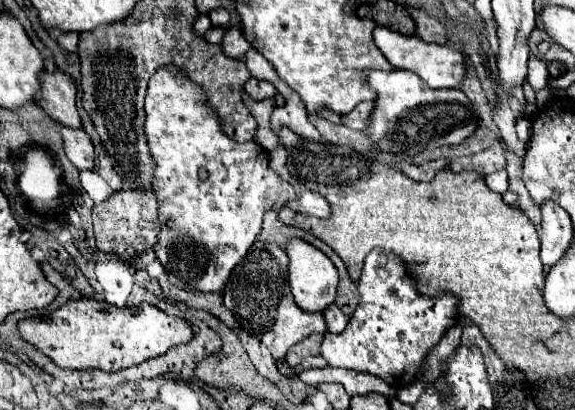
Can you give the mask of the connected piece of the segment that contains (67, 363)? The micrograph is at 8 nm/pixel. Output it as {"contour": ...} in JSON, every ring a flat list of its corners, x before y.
{"contour":[[95,298,67,300,61,308,57,308,51,314,51,320,47,320,47,318,19,320,19,332,21,332,23,340,37,346,45,356,49,356,61,368,67,368,67,370,93,370,93,368,99,368,99,370,105,370,105,372,115,372,115,370,121,370,121,368,129,368,133,364,141,364,145,360,149,360,149,358,161,356,171,346,187,344,193,338,193,328,185,318,169,316,163,310,155,308,153,304,141,302,141,304,129,306,129,308,115,308,115,306,107,304,107,302,97,302]]}

